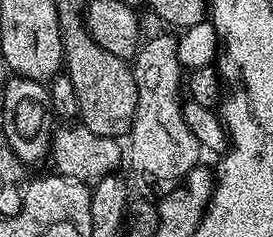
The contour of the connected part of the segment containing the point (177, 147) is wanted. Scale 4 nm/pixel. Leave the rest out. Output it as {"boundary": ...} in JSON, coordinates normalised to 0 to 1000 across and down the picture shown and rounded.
{"boundary":[[[557,152],[524,173],[509,219],[498,224],[480,257],[476,283],[491,312],[491,346],[513,409],[505,414],[505,447],[498,477],[484,502],[484,553],[476,586],[462,608],[462,658],[484,671],[484,692],[513,726],[531,726],[542,743],[560,743],[571,759],[630,759],[641,743],[674,751],[707,709],[736,688],[733,654],[740,629],[733,603],[711,582],[711,565],[696,565],[696,549],[674,511],[674,477],[667,468],[667,321],[659,338],[659,304],[667,274],[645,236],[648,156],[634,152]]]}

